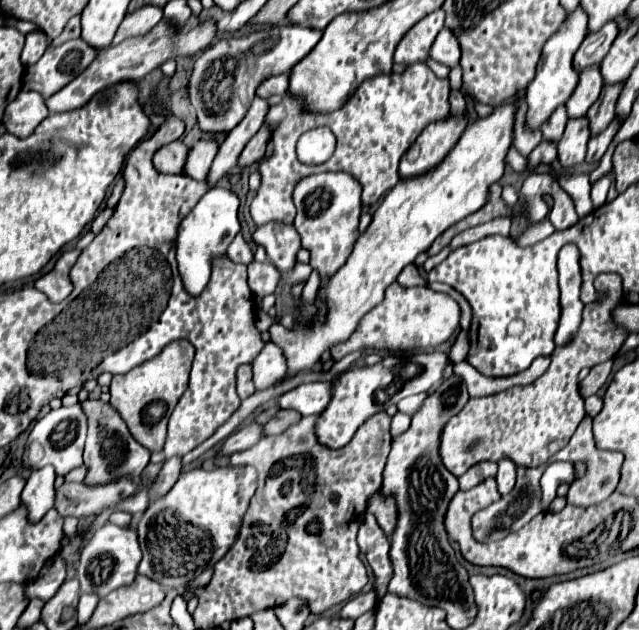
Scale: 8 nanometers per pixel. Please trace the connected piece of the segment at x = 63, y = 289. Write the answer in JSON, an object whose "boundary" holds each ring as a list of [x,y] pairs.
{"boundary":[[[80,250],[64,252],[64,254],[58,258],[54,270],[50,270],[48,274],[44,274],[44,276],[40,276],[40,278],[36,280],[34,286],[36,286],[38,290],[42,290],[44,294],[48,294],[48,298],[50,298],[54,304],[58,304],[58,302],[62,302],[64,298],[70,296],[70,292],[72,292],[70,268],[72,268],[74,262],[78,260],[78,256],[80,256]]]}

